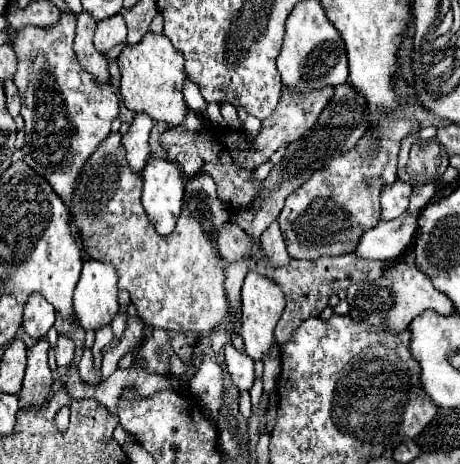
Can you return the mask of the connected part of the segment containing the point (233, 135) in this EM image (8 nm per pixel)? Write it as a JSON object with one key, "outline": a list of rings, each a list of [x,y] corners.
{"outline":[[[282,87],[280,103],[276,105],[276,111],[262,121],[260,133],[252,139],[248,139],[244,131],[214,127],[210,121],[198,117],[192,109],[188,109],[186,121],[182,125],[170,127],[160,135],[160,145],[164,147],[168,159],[176,163],[188,179],[200,173],[208,173],[218,185],[218,197],[230,209],[238,211],[240,207],[246,207],[246,203],[256,199],[262,187],[262,181],[252,179],[252,173],[256,171],[256,167],[268,161],[276,149],[290,145],[292,141],[300,139],[310,127],[314,127],[322,107],[332,97],[332,91],[334,87],[324,87],[320,91],[310,91],[308,95],[300,95],[296,91],[288,91],[288,87]]]}

